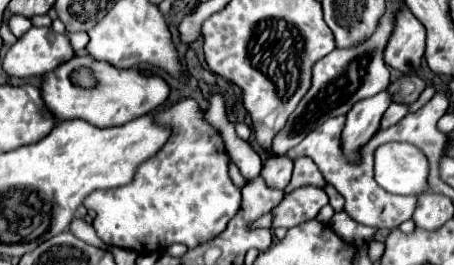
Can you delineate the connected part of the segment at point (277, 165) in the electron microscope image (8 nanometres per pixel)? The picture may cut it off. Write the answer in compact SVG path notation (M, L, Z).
M270 157L264 161L260 177L272 189L284 189L292 177L292 161L288 157Z

